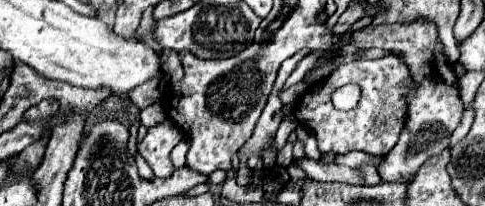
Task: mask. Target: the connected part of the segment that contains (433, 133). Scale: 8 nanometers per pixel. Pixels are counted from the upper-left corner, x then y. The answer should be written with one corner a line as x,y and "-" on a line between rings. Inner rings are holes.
416,18
412,22
398,22
398,24
380,24
380,26
370,24
362,30
352,32
350,36
350,44
358,48
374,46
384,48
388,52
398,52
404,58
410,70
410,78
416,84
414,88
408,90
406,96
408,114
400,138
396,146
378,164
378,174
382,182
398,182
400,178
412,178
428,158
448,148
448,138
462,120
464,104
458,90
458,78
454,68
448,64
437,28
434,22
426,18

